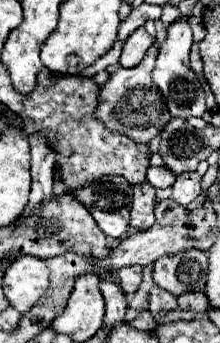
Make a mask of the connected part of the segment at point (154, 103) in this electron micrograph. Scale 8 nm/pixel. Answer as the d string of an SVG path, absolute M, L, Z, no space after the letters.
M151 46L135 68L119 68L107 84L103 84L103 94L99 96L99 120L119 134L127 134L131 140L139 144L149 144L153 136L171 120L171 114L167 110L165 100L159 94L159 88L151 80L151 72L155 68L157 60L157 46Z

